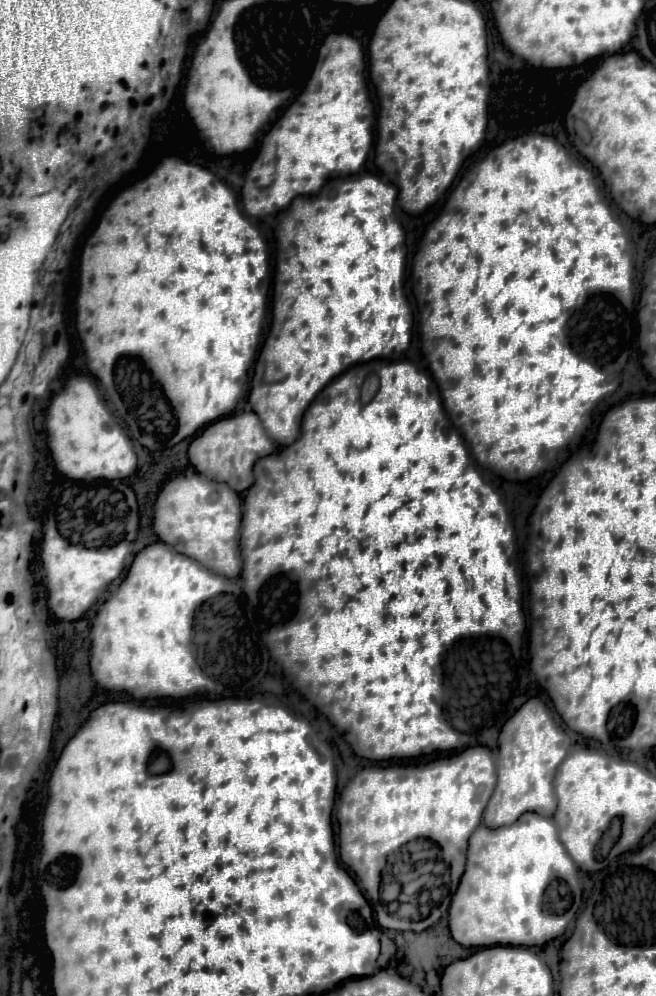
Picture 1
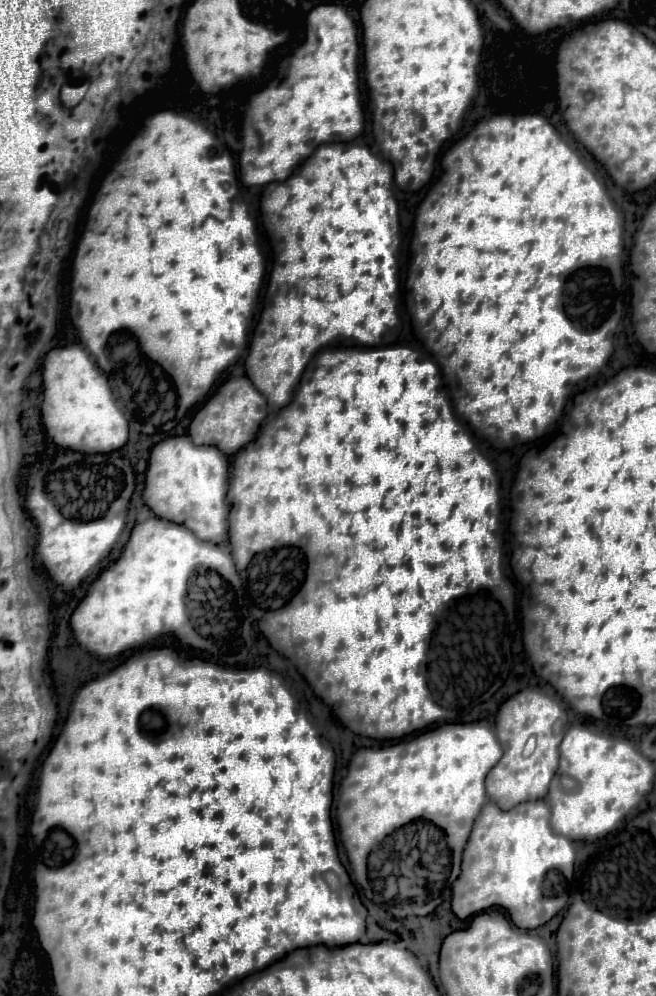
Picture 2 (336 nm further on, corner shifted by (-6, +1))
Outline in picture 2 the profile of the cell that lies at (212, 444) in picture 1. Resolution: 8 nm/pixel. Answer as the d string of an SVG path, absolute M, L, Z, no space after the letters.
M248 377L228 379L220 389L212 395L212 399L194 415L190 423L190 439L196 445L214 445L224 455L236 455L244 445L256 439L262 423L268 419L268 405L266 399L254 389Z

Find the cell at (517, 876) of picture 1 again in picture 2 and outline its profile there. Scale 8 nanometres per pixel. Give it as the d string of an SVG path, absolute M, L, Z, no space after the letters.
M544 799L526 801L510 811L500 811L494 803L486 803L480 811L480 823L474 823L462 861L462 873L452 889L452 911L460 921L500 907L516 927L536 929L548 923L568 903L574 875L574 849L568 837L556 835L550 829L550 805Z

